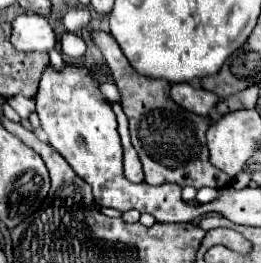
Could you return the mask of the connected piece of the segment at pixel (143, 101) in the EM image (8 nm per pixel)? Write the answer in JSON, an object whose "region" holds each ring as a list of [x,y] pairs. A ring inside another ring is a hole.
{"region":[[[93,32],[91,36],[93,36],[95,44],[99,46],[99,50],[103,52],[107,66],[111,70],[111,78],[115,80],[117,90],[121,94],[121,106],[129,120],[131,142],[143,164],[145,182],[155,184],[155,186],[165,184],[165,182],[173,182],[177,186],[191,184],[193,188],[203,188],[203,186],[223,188],[225,184],[231,184],[231,178],[227,174],[223,174],[221,170],[215,170],[209,162],[205,132],[211,124],[211,118],[195,116],[195,114],[183,110],[181,106],[177,106],[169,98],[171,84],[167,80],[139,76],[131,68],[127,58],[123,56],[119,44],[115,42],[115,38],[111,34]],[[175,130],[177,130],[177,134],[175,134]]]}

